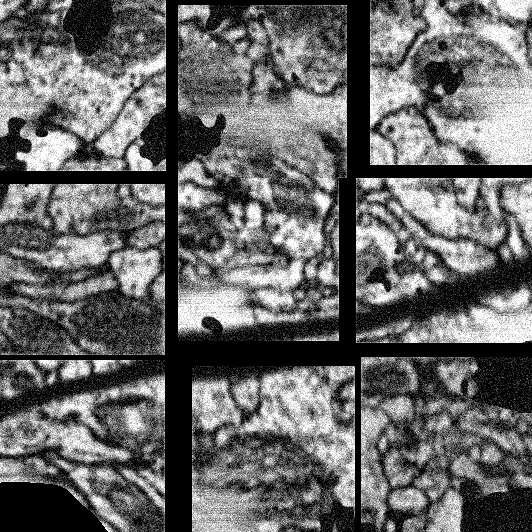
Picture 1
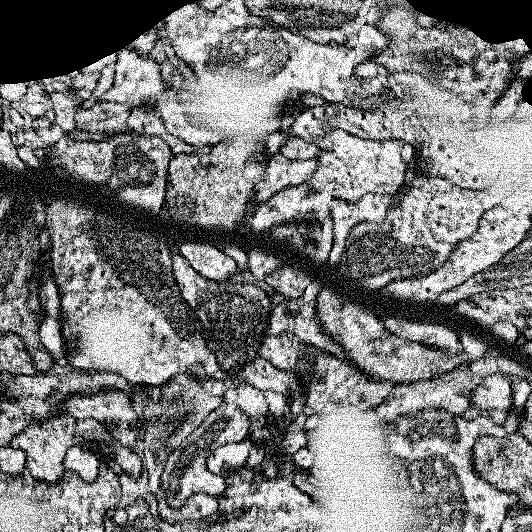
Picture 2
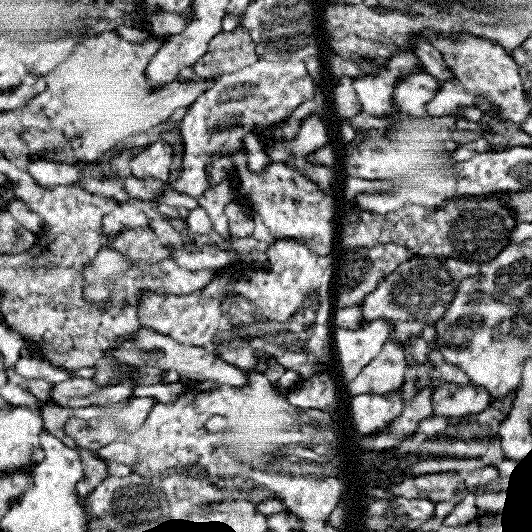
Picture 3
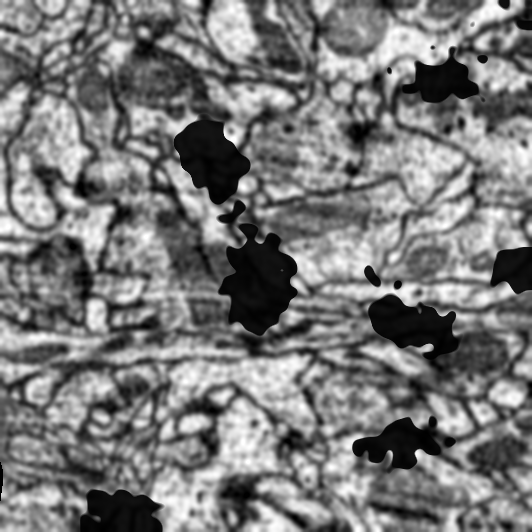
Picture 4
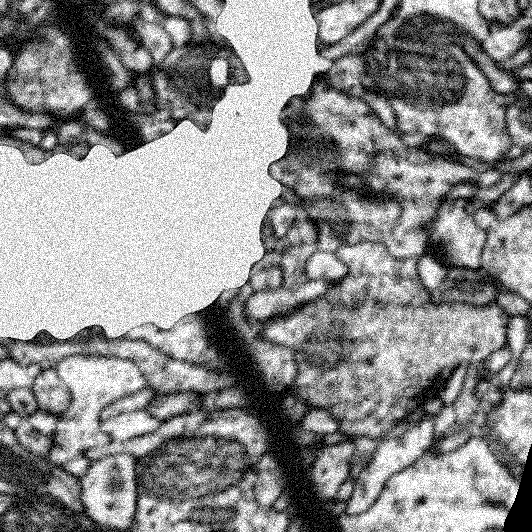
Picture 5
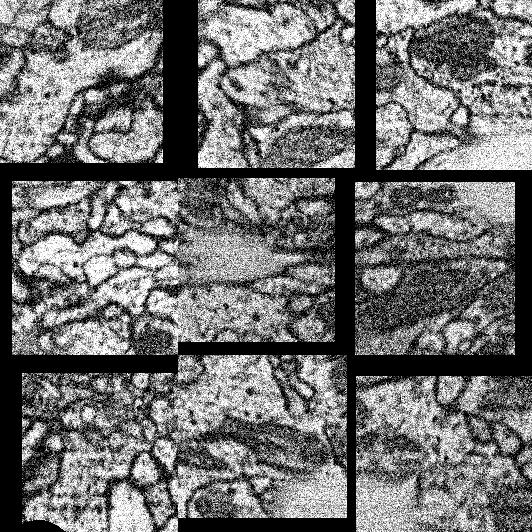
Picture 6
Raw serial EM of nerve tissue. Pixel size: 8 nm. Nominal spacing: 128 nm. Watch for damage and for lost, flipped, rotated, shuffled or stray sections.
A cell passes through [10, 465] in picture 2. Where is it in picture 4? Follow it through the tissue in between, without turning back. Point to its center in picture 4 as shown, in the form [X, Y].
[37, 391]

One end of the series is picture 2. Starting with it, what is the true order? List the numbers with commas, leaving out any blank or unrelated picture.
2, 4, 6, 1, 3, 5

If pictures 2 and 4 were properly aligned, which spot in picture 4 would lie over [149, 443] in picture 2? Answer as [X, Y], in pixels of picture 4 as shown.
[159, 396]

